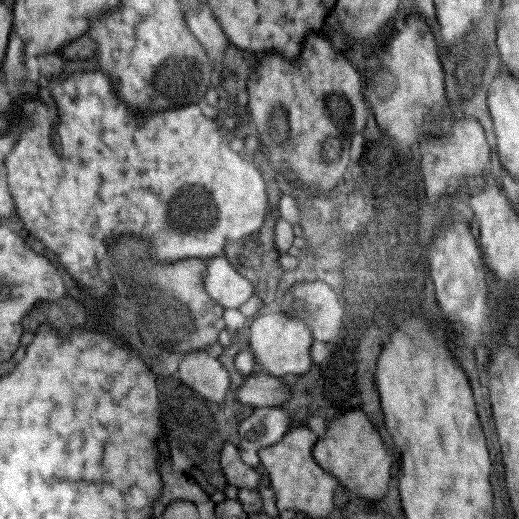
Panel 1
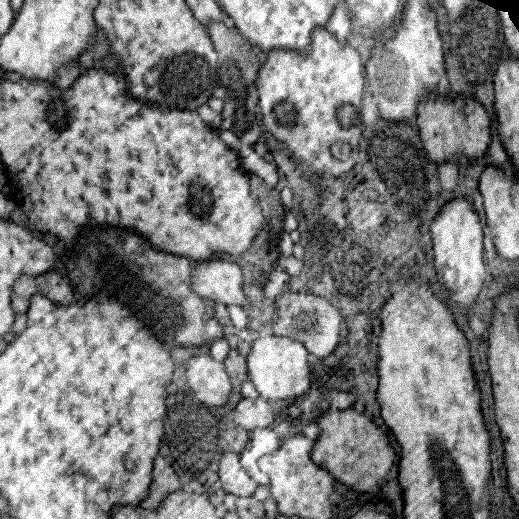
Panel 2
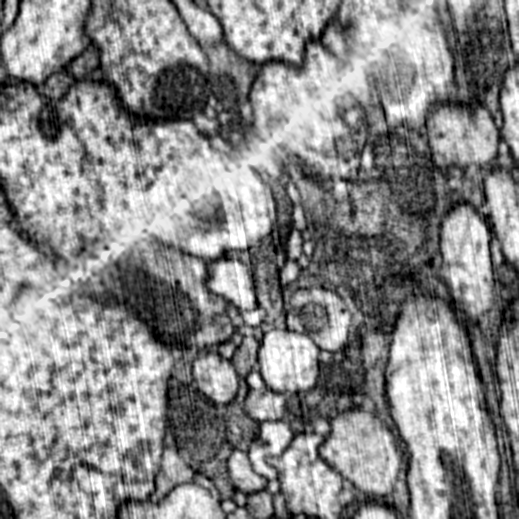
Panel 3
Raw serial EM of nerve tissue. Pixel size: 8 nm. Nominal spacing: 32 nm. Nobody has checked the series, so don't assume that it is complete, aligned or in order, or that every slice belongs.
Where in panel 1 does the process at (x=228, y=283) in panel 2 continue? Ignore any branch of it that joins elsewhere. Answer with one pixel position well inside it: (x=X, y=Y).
(x=224, y=285)

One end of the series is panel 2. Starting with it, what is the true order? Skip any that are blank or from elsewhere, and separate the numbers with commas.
2, 3, 1

